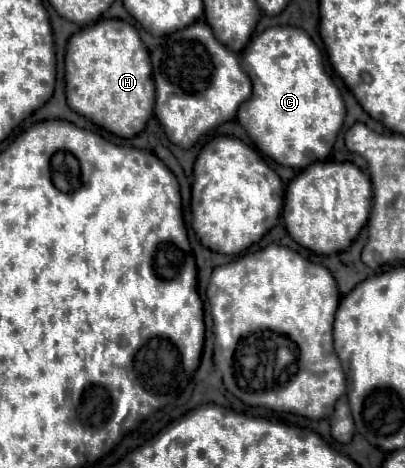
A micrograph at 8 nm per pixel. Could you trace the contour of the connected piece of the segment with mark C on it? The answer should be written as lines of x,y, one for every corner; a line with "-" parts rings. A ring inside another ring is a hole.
268,27
264,33
252,39
250,47
242,51
242,67
252,79
252,97
242,103
238,111
238,123
244,127
248,137
256,143
258,151
274,159
278,165
292,169
306,169
310,163
326,161
338,131
342,129
346,107
338,87
326,75
322,67
322,55
316,43
300,27

